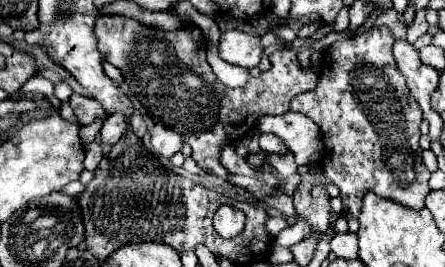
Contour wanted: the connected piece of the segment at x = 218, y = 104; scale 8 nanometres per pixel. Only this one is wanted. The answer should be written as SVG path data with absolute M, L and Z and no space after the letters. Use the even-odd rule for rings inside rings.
M105 17L105 27L97 27L95 23L95 35L97 35L97 49L101 51L101 55L105 55L105 59L109 63L113 63L115 67L121 69L123 77L125 77L125 85L127 87L137 87L141 91L141 95L137 95L137 101L145 107L147 115L155 121L155 123L163 123L165 127L177 131L183 141L193 149L193 159L199 167L203 167L207 173L219 175L221 179L227 179L229 173L223 169L223 165L219 163L219 151L221 151L221 143L235 143L239 141L247 131L251 131L259 117L263 115L283 115L289 111L289 101L299 95L305 93L309 89L315 87L315 79L317 73L313 73L311 69L301 69L297 63L297 55L293 49L279 49L273 55L269 55L271 61L271 69L263 71L259 77L251 77L247 81L245 87L239 89L231 89L225 87L211 71L207 59L205 59L205 47L207 41L203 37L203 31L197 25L183 25L177 31L161 31L157 27L149 27L143 25L135 19L127 19L127 17Z

